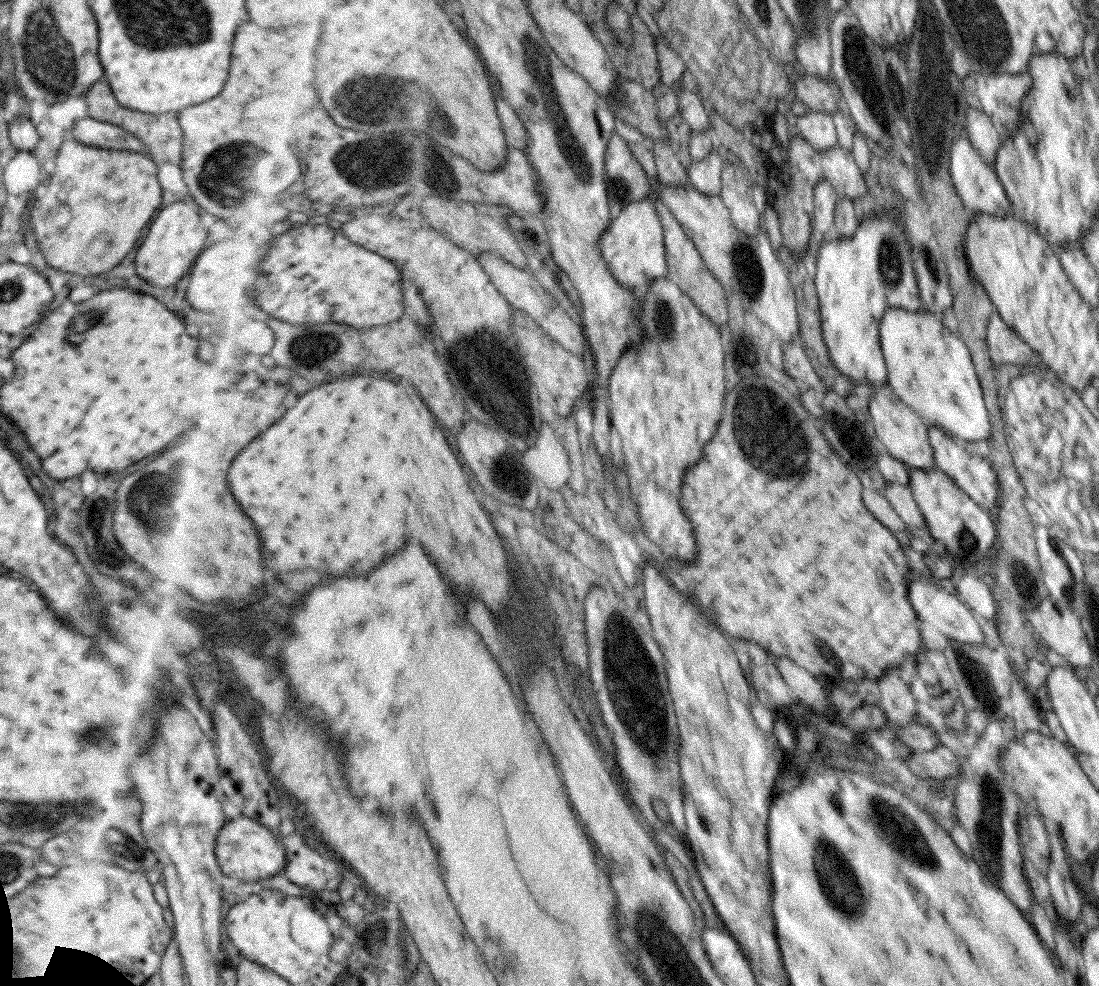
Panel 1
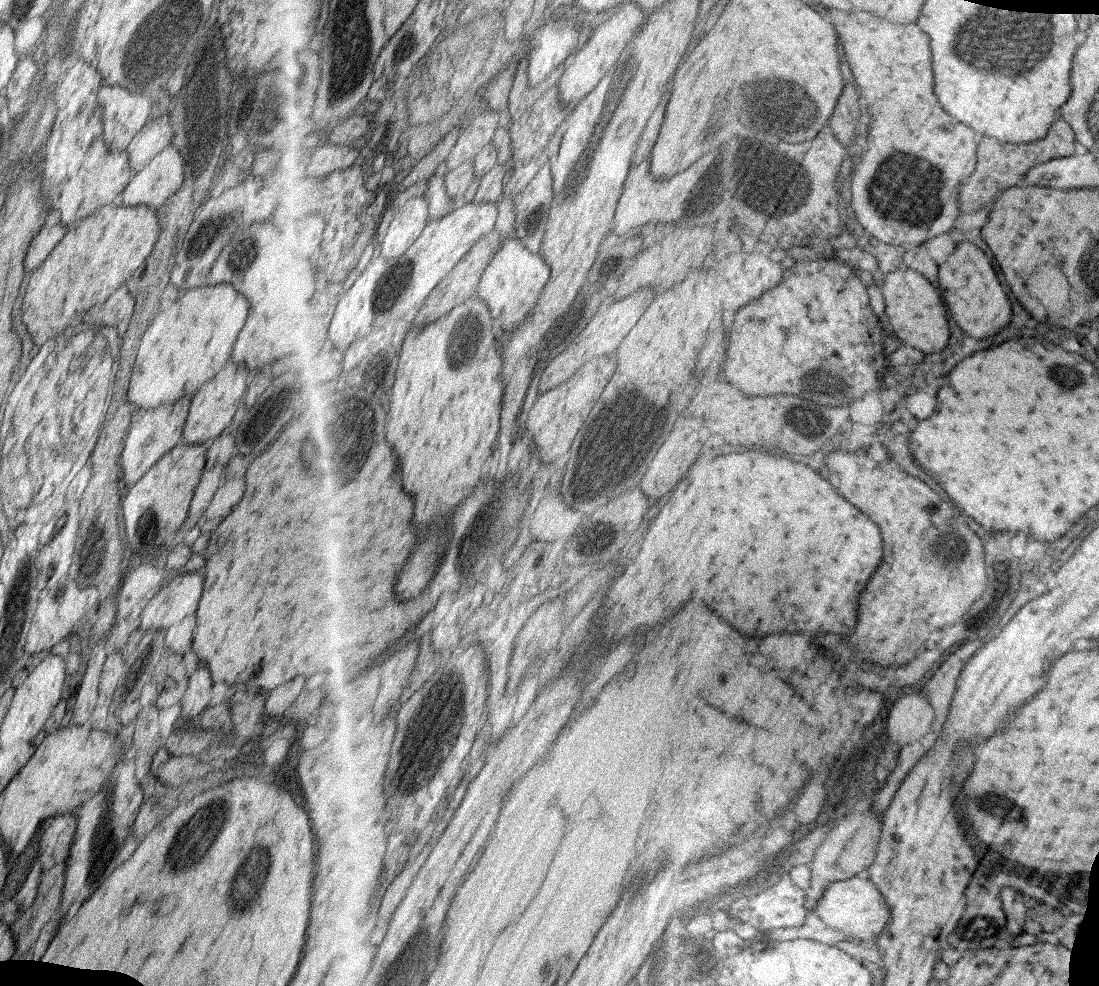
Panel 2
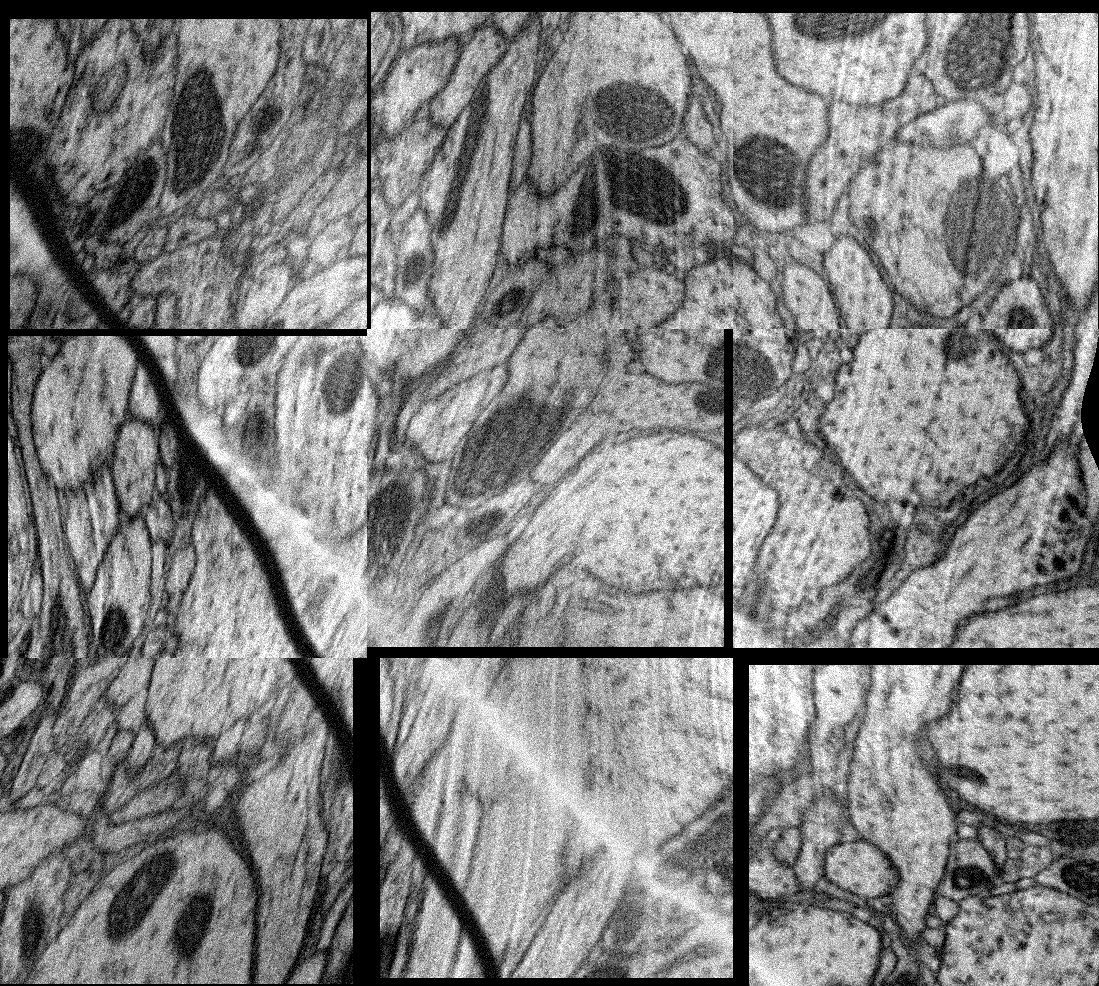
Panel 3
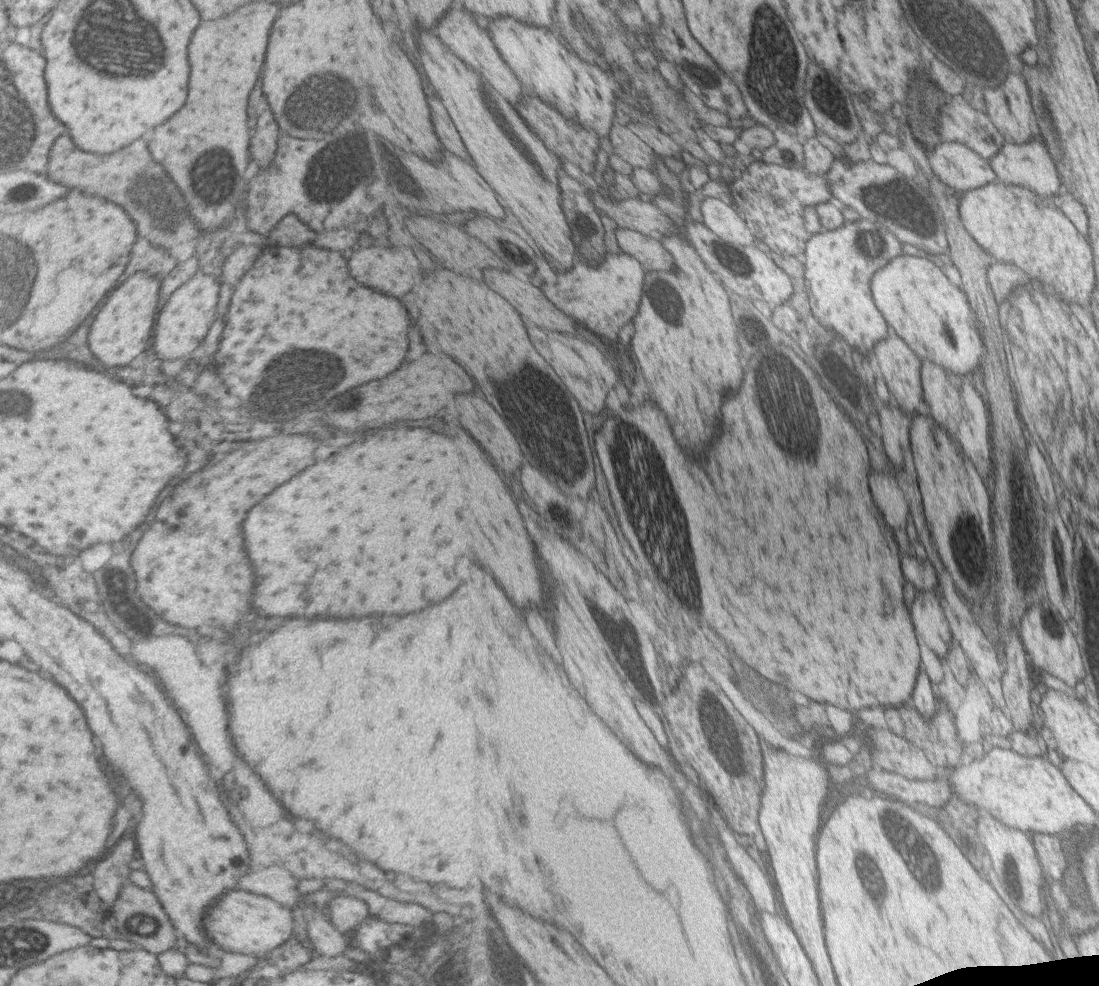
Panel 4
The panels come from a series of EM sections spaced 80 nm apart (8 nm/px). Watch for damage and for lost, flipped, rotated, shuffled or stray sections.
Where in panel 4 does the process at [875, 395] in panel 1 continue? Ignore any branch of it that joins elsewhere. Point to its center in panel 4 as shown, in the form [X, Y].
[901, 367]

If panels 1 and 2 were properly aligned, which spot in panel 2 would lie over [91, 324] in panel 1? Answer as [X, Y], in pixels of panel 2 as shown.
[1049, 374]

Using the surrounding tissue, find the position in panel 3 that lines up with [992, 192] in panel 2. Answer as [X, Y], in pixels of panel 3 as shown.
[857, 163]

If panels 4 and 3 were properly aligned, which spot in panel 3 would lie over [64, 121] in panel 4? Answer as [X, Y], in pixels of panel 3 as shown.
[914, 62]

